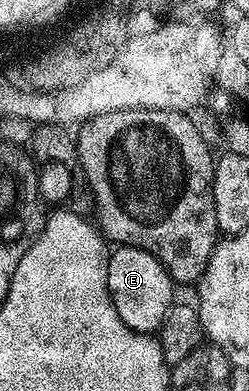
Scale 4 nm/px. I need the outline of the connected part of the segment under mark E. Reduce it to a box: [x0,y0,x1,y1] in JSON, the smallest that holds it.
[107,246,177,334]

